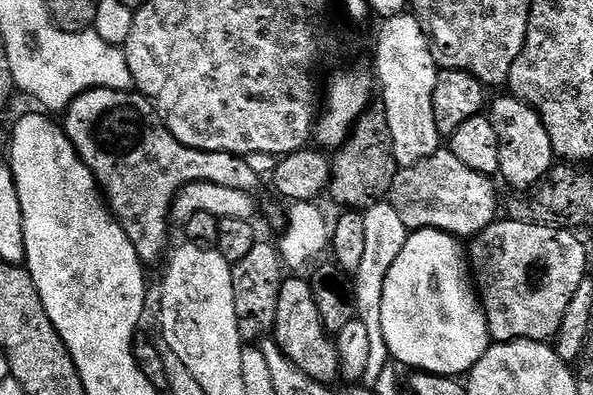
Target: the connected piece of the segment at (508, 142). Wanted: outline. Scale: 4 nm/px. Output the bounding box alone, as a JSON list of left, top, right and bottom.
[488,94,556,190]

